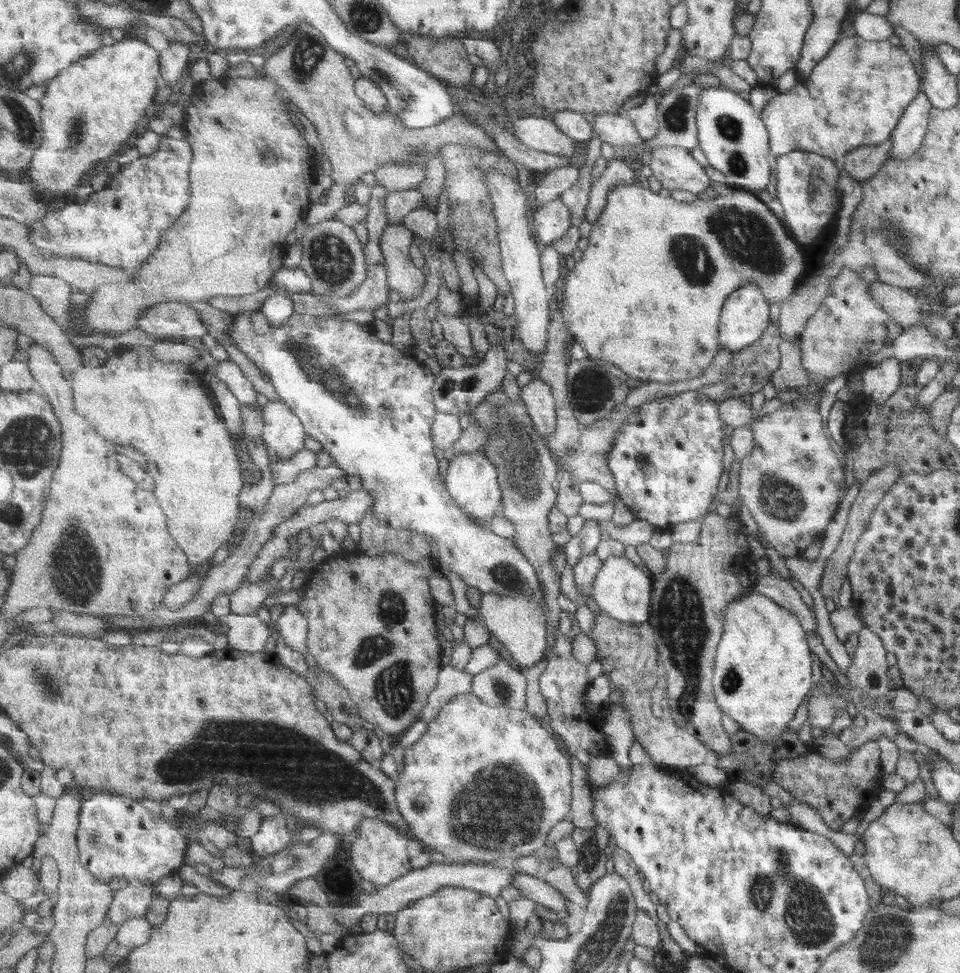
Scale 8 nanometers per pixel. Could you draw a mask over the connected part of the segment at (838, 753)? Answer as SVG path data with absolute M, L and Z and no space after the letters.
M839 710L835 716L835 721L827 728L821 737L813 740L811 748L817 750L822 756L838 762L847 760L851 749L840 739L841 731L851 722L851 717L846 710Z

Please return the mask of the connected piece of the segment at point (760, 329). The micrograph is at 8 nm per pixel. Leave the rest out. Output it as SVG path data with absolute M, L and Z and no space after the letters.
M756 284L744 285L727 297L719 319L720 346L738 352L759 341L769 327L769 302Z

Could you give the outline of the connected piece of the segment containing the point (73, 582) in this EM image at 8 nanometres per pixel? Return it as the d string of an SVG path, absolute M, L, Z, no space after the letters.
M32 346L28 348L29 365L31 371L34 373L36 380L44 387L45 396L50 399L50 402L55 406L55 411L59 414L60 422L64 429L64 456L62 456L62 466L58 469L58 474L54 478L54 486L52 486L52 496L50 501L47 503L47 510L44 512L44 519L40 527L36 529L30 544L26 549L20 551L17 556L17 565L12 573L12 590L10 590L10 596L8 596L8 604L4 605L2 612L8 614L8 620L19 620L20 614L30 608L48 607L51 610L62 609L71 610L72 612L78 612L81 616L84 612L88 614L96 615L114 615L122 614L124 616L131 616L134 618L144 617L148 612L157 610L165 604L165 598L168 592L175 584L186 581L195 571L192 564L189 562L189 557L186 552L180 547L180 543L174 539L171 532L171 526L167 512L160 506L159 499L156 497L154 492L144 490L142 486L138 486L138 482L134 482L128 474L126 474L120 464L119 458L115 452L110 450L110 444L106 438L102 438L96 428L92 426L84 415L78 412L75 399L75 390L71 383L69 373L66 372L65 368L55 359L51 350L42 346Z

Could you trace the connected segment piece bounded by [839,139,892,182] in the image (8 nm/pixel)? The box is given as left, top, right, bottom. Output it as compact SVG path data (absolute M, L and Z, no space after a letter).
M890 139L876 146L857 147L841 159L839 162L841 170L850 173L856 182L872 178L888 159L890 147L892 147Z

